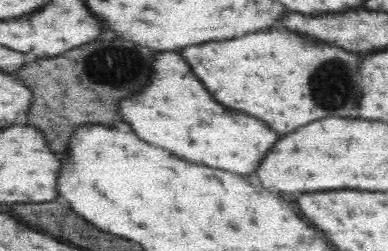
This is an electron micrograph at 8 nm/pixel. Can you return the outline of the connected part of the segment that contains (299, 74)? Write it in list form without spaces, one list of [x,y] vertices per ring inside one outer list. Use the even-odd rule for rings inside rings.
[[[292,30],[190,46],[180,56],[218,104],[264,120],[278,134],[328,116],[352,118],[362,102],[362,56]]]

